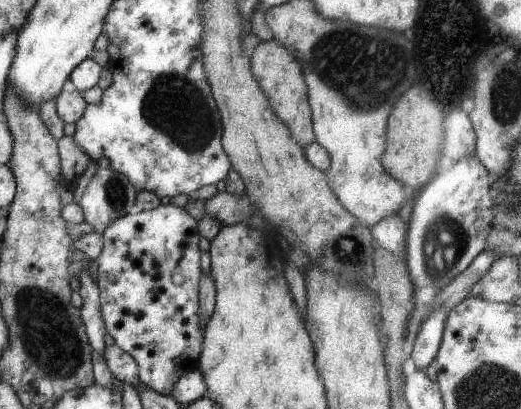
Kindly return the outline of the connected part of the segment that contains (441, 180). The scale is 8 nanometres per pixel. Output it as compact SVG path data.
M472 155L463 156L445 171L436 172L433 179L422 188L410 213L406 246L402 255L415 289L425 286L431 286L435 290L442 288L484 250L486 237L493 227L491 224L493 204L489 195L491 183L486 169Z

